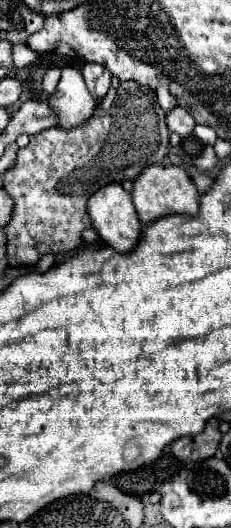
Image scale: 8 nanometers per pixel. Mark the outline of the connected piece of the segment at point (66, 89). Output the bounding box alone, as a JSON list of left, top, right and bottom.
[49,68,99,128]

